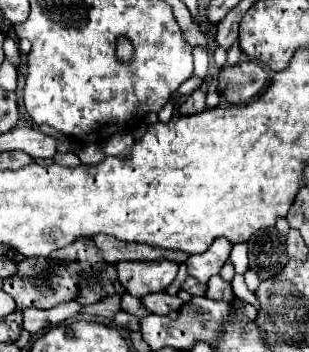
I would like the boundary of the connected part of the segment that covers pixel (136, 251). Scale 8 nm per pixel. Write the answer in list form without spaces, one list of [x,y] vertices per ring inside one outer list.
[[[97,235],[93,241],[99,247],[103,259],[109,261],[109,263],[119,263],[122,260],[152,261],[159,258],[184,263],[189,258],[187,253],[179,250],[168,250],[147,244],[123,242],[108,235]]]

